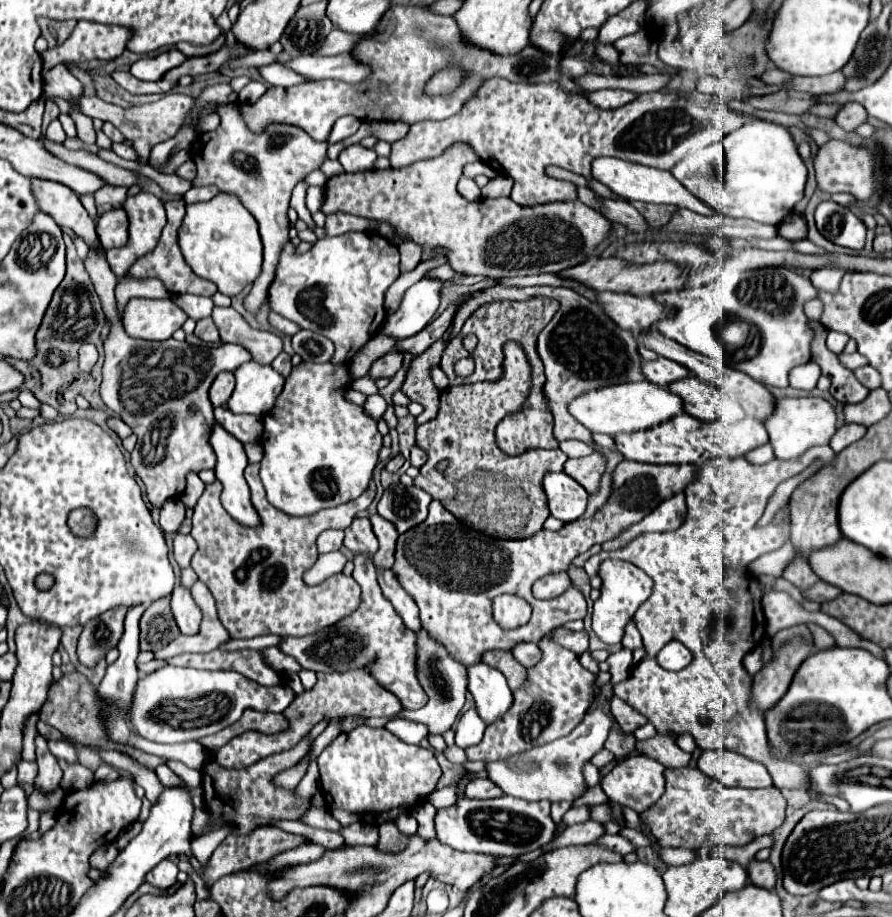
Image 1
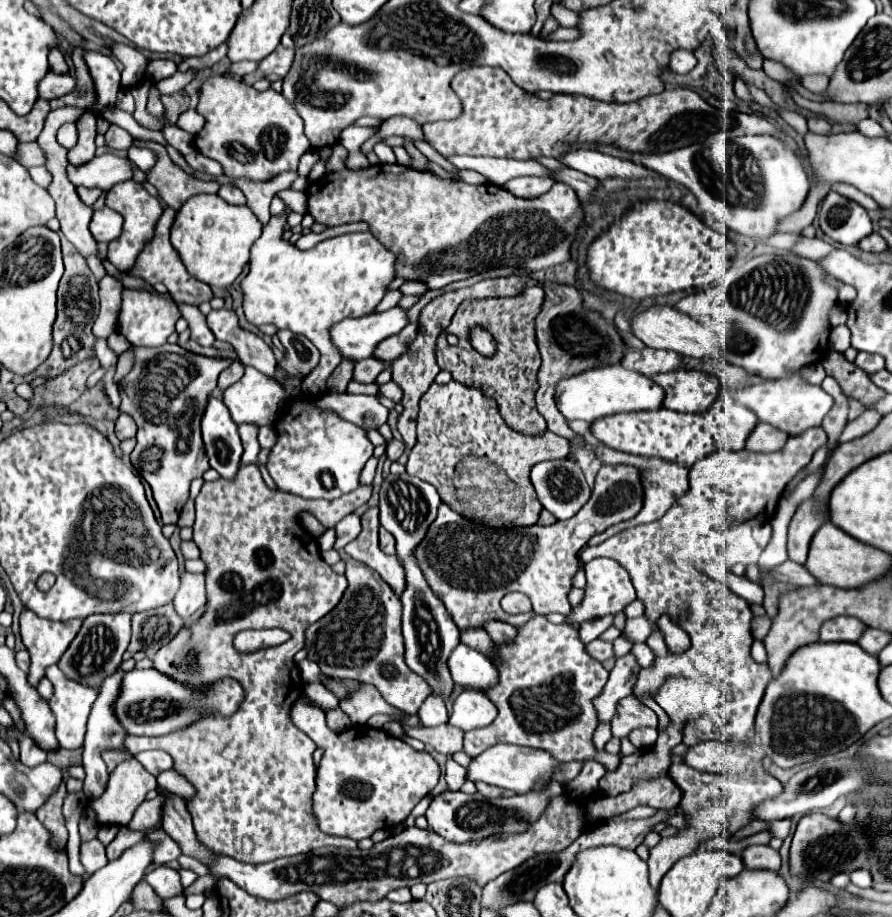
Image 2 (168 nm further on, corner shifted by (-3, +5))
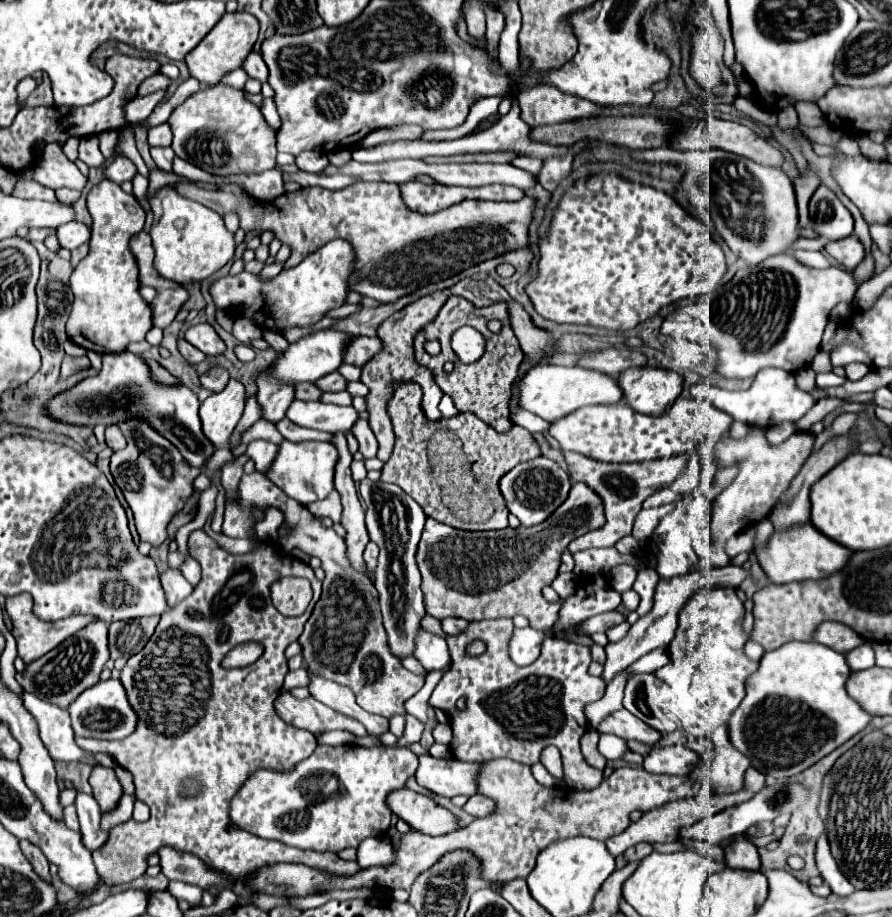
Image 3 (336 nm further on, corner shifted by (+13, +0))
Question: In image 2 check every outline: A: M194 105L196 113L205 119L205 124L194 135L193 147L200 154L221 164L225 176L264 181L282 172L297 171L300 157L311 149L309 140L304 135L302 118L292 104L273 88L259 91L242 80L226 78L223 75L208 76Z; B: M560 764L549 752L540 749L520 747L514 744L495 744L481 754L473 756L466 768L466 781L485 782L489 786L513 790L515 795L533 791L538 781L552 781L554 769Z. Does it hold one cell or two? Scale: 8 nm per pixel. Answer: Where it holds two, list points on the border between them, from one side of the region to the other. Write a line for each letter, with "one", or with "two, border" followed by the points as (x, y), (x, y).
A: one
B: one

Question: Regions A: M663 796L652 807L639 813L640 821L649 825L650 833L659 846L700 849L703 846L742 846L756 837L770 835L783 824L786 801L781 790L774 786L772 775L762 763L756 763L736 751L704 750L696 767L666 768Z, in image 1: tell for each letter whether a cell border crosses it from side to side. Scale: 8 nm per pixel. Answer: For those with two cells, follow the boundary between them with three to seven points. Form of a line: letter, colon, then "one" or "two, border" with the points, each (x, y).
A: two, border (696, 767), (726, 786), (748, 788), (773, 786)

